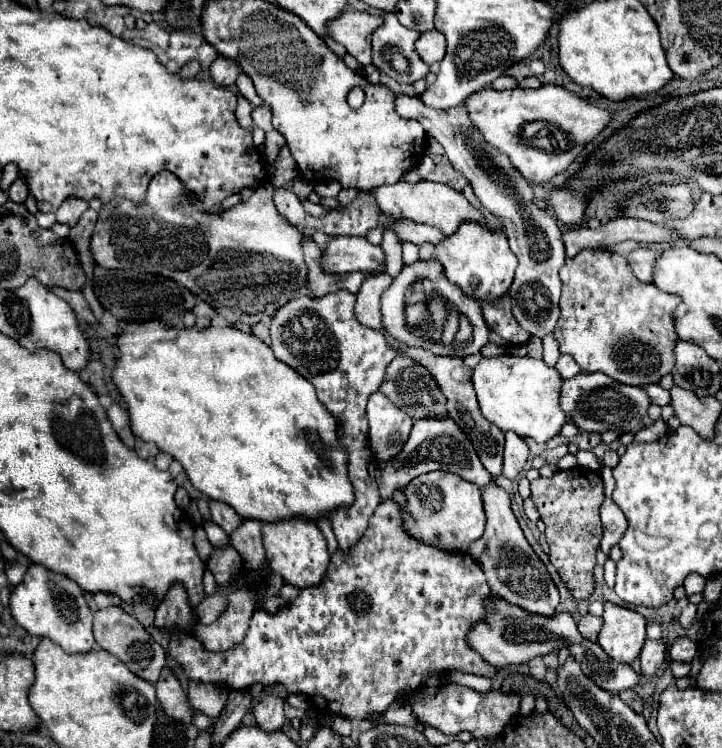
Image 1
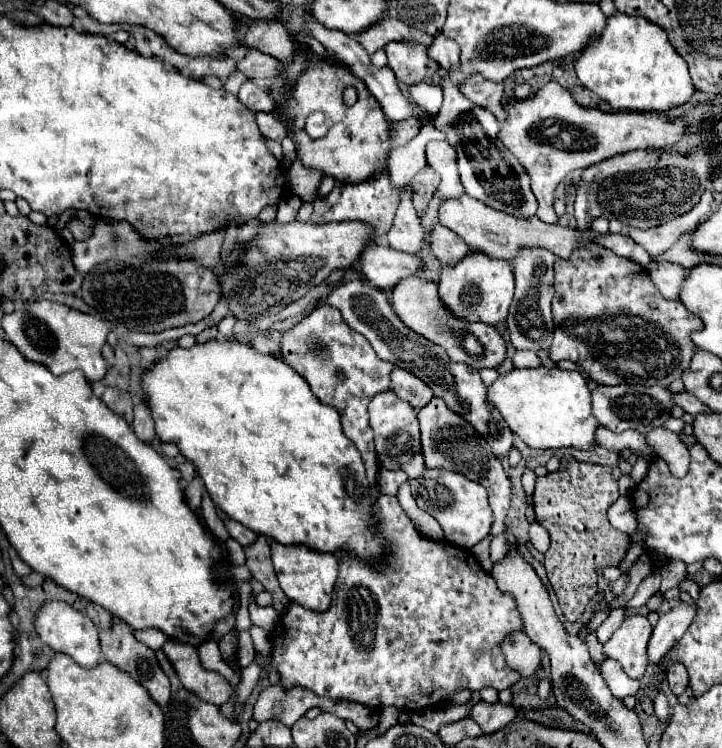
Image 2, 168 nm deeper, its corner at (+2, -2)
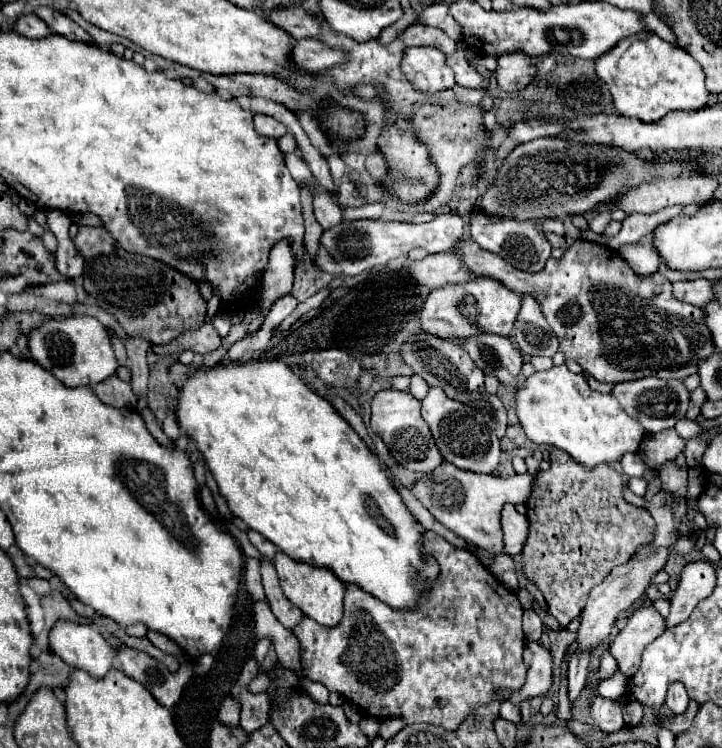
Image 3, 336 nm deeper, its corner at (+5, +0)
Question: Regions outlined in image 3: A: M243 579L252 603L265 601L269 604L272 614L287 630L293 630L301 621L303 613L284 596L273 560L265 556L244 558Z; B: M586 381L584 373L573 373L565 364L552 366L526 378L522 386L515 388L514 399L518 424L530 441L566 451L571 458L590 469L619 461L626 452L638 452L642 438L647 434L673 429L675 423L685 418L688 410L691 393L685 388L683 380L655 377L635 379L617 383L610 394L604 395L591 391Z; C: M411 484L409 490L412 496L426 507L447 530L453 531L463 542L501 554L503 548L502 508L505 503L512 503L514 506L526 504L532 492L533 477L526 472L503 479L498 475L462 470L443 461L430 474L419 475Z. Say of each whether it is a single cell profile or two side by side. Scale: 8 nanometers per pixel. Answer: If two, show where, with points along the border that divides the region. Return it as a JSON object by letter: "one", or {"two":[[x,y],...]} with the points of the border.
{"A":{"two":[[259,559],[260,582],[269,603]]},"B":{"two":[[611,394],[621,408],[636,420],[646,434]]},"C":"one"}

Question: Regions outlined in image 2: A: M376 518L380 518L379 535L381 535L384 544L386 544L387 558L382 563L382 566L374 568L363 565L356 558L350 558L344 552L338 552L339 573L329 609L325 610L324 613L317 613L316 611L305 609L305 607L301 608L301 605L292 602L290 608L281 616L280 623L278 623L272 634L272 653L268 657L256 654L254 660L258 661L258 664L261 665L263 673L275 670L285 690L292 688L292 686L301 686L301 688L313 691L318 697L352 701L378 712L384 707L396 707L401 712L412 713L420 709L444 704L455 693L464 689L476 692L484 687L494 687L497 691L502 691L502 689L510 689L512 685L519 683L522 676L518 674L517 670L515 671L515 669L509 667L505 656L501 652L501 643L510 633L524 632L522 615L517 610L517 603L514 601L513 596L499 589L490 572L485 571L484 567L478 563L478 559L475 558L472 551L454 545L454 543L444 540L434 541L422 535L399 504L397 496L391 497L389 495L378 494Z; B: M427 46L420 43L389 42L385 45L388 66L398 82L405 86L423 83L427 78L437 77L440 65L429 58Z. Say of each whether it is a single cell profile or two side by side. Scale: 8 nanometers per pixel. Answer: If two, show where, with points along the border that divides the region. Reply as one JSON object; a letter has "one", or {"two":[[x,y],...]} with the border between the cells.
{"A":"one","B":"one"}

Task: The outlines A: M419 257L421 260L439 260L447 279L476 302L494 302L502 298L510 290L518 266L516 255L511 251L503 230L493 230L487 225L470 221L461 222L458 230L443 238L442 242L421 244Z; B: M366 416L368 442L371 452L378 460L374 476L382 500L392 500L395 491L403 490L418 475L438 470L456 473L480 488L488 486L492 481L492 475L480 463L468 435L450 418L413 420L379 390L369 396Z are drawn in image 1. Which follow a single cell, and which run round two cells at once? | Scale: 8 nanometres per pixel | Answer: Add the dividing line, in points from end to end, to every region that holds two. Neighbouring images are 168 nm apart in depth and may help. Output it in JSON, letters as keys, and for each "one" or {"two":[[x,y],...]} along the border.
{"A":"one","B":{"two":[[414,420],[401,449],[389,460],[378,462]]}}

